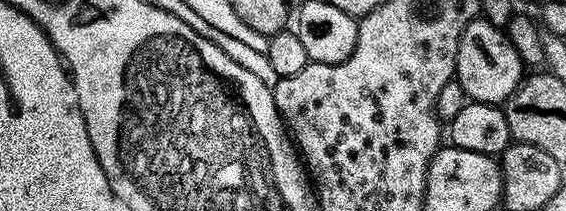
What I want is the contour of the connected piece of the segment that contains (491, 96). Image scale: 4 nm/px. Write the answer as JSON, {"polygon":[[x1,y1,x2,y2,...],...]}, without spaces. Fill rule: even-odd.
{"polygon":[[478,16,467,24,467,28,463,28,455,80,463,88,468,101,503,104,516,92,526,74,525,63,519,52,515,52,508,33,502,27,493,26,483,16]]}

